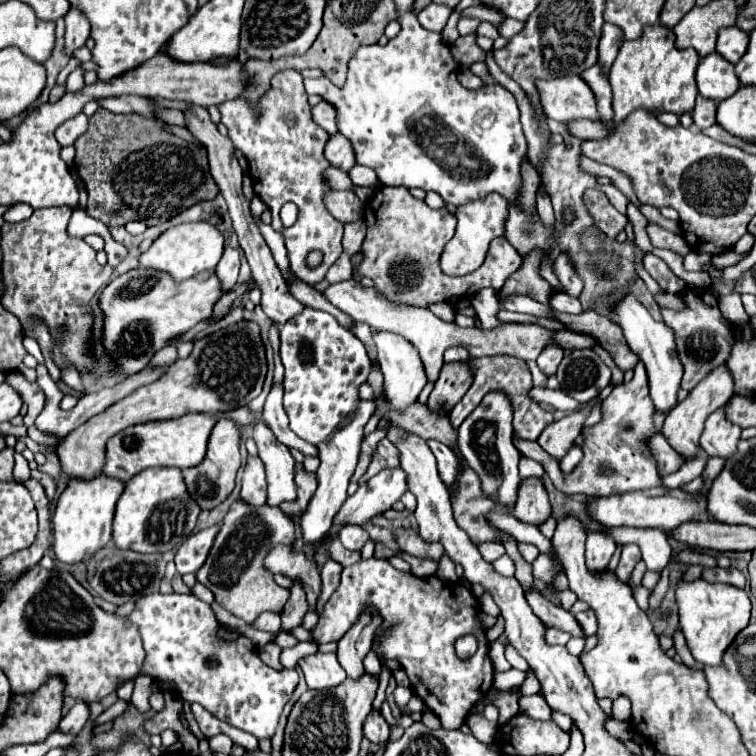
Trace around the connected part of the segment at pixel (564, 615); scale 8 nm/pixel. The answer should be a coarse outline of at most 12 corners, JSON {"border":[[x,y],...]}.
{"border":[[534,585],[526,601],[548,627],[582,637],[572,613],[550,603]]}

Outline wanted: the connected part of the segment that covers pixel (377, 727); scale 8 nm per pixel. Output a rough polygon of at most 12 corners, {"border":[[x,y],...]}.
{"border":[[372,711],[364,723],[364,737],[386,745],[390,727]]}

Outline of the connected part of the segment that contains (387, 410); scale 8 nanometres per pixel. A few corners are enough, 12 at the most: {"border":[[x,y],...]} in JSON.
{"border":[[418,401],[404,413],[390,407],[374,413],[364,427],[373,432],[386,417],[398,427],[456,447],[458,431],[448,417],[430,413]]}

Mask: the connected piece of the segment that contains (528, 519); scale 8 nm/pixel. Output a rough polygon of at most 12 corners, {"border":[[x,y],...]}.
{"border":[[540,479],[520,483],[514,517],[542,525],[550,517]]}

